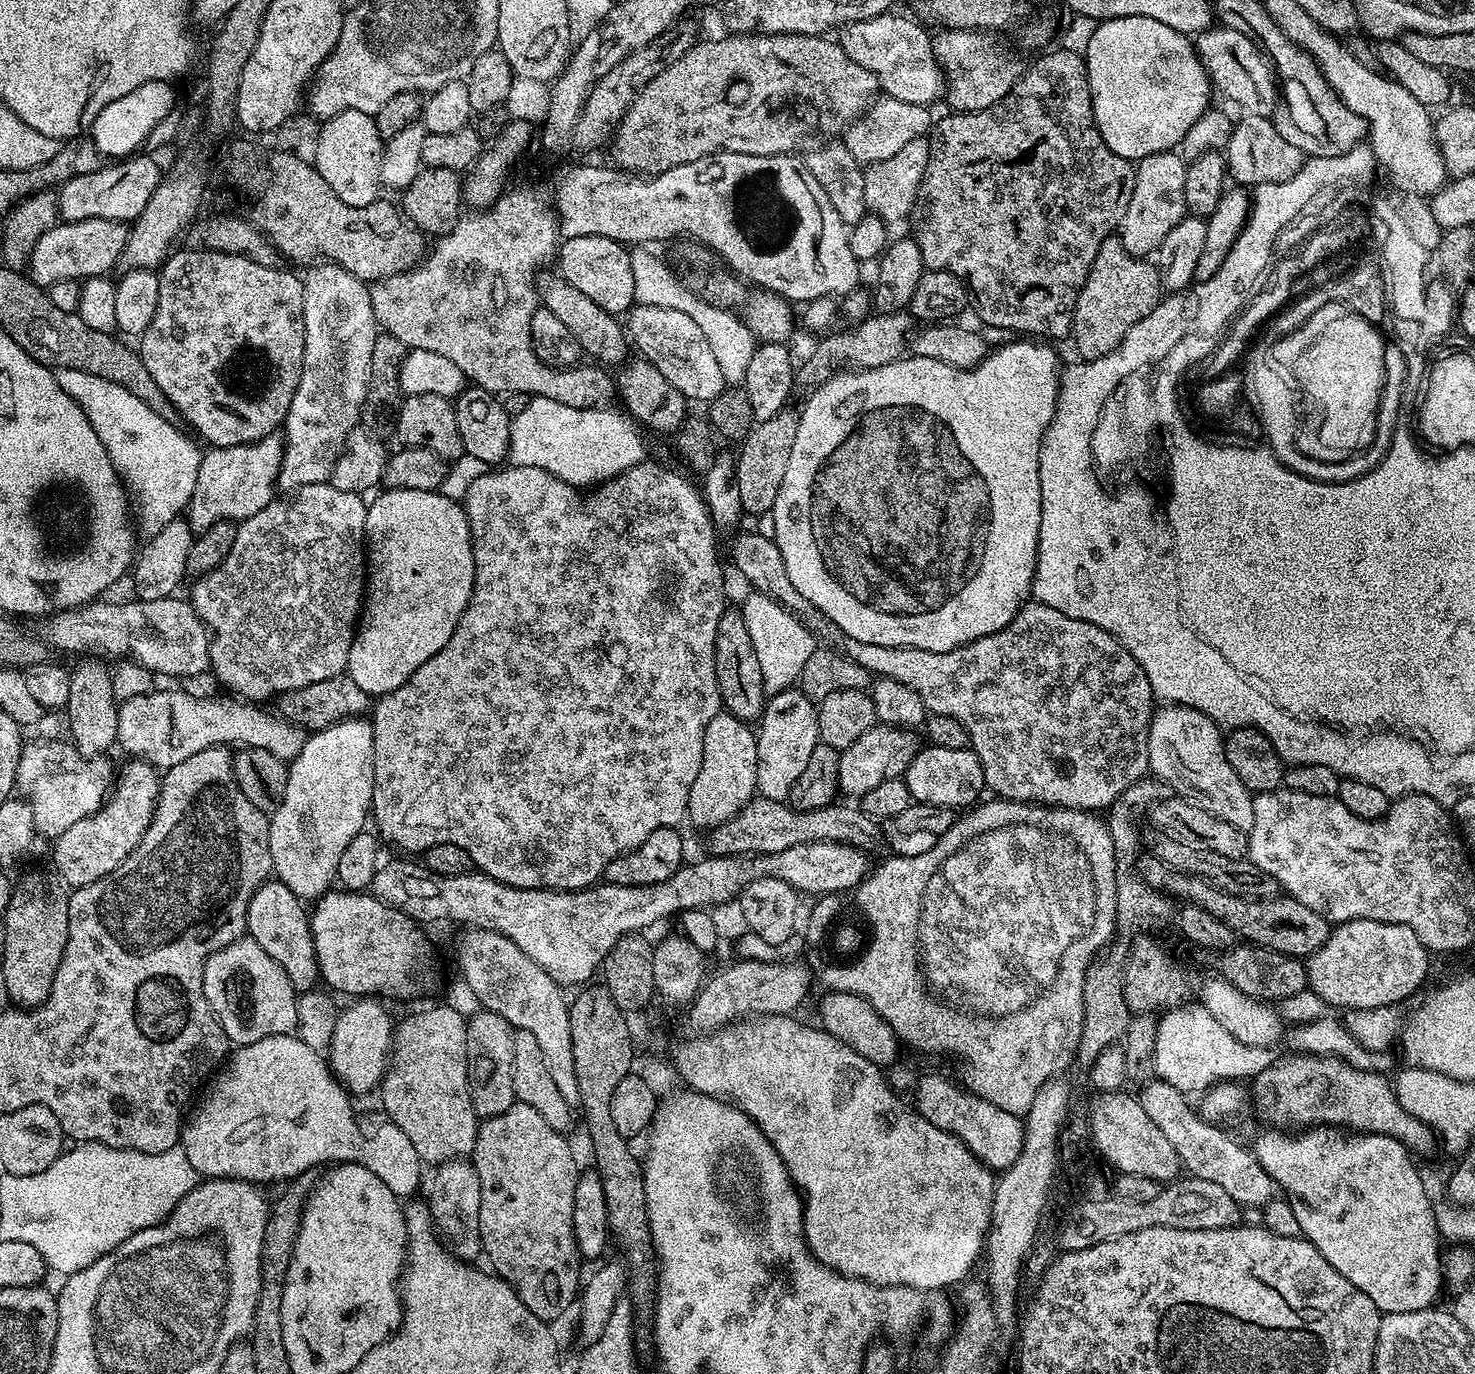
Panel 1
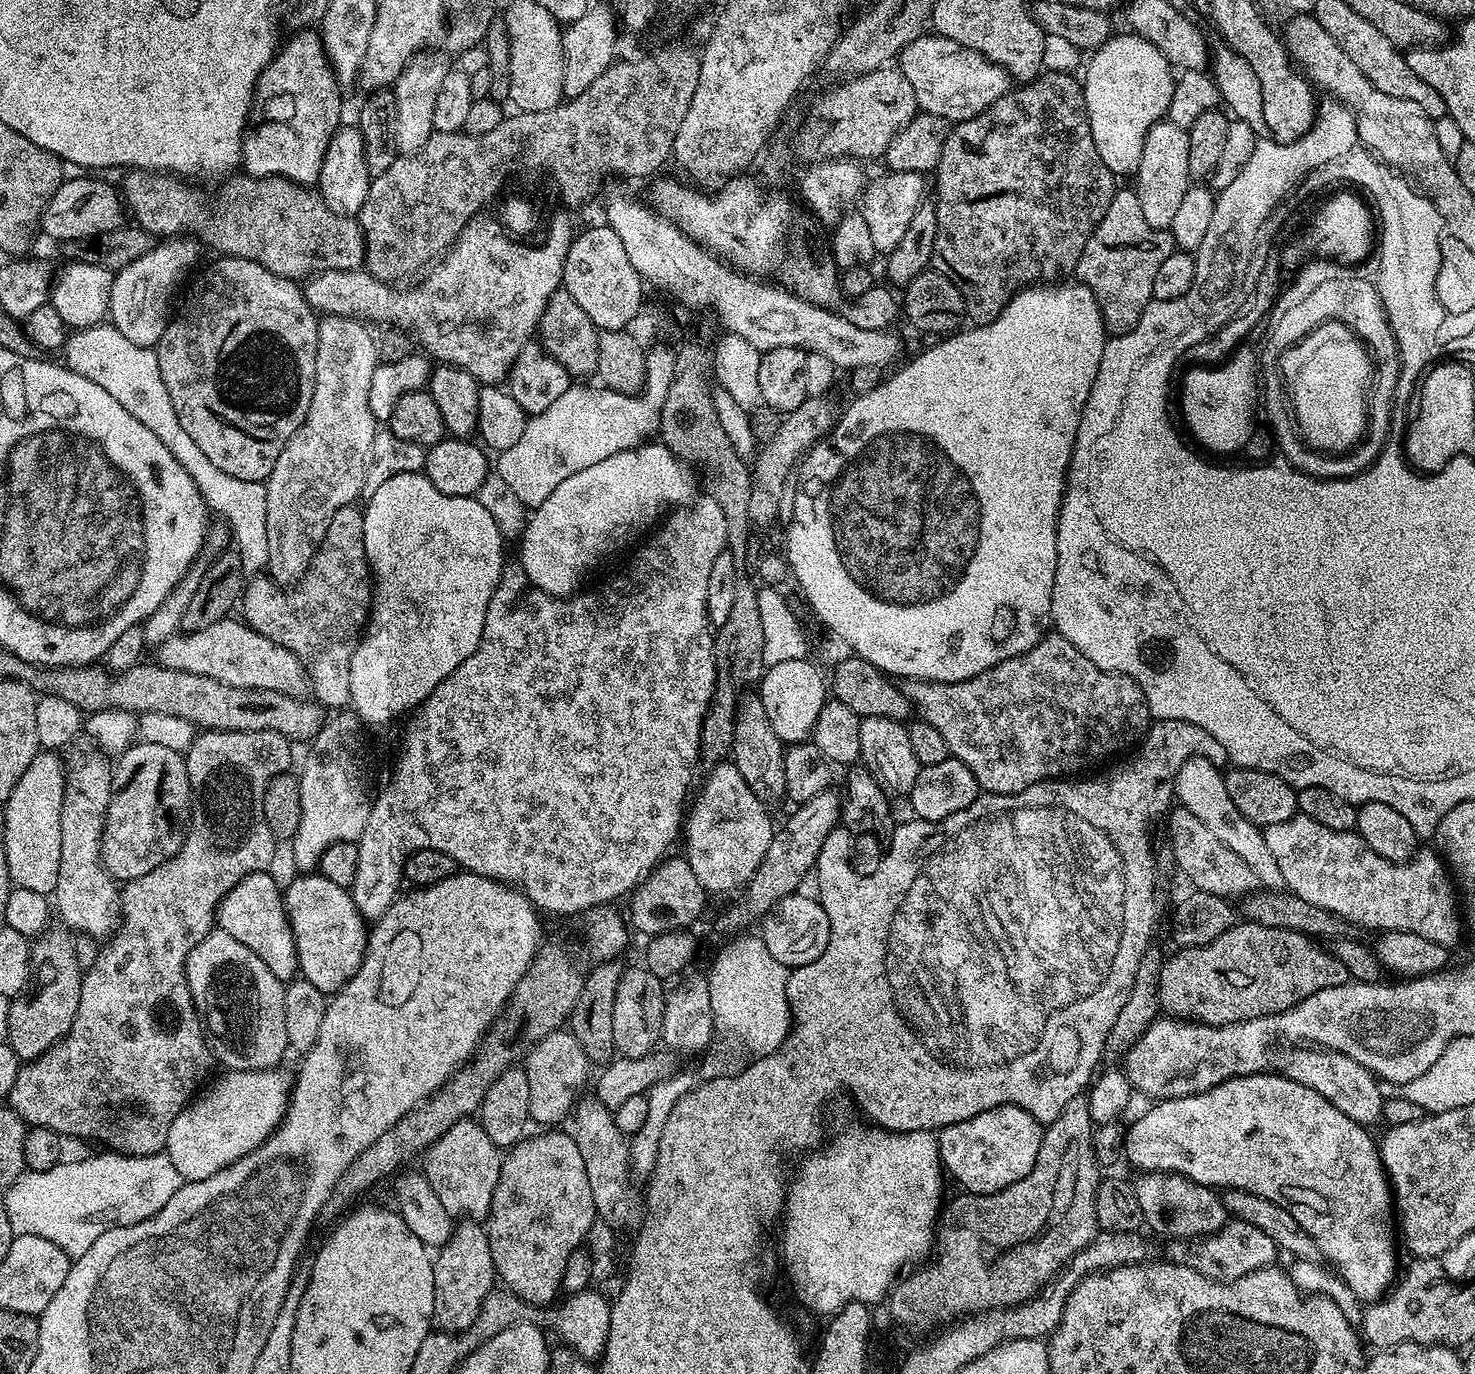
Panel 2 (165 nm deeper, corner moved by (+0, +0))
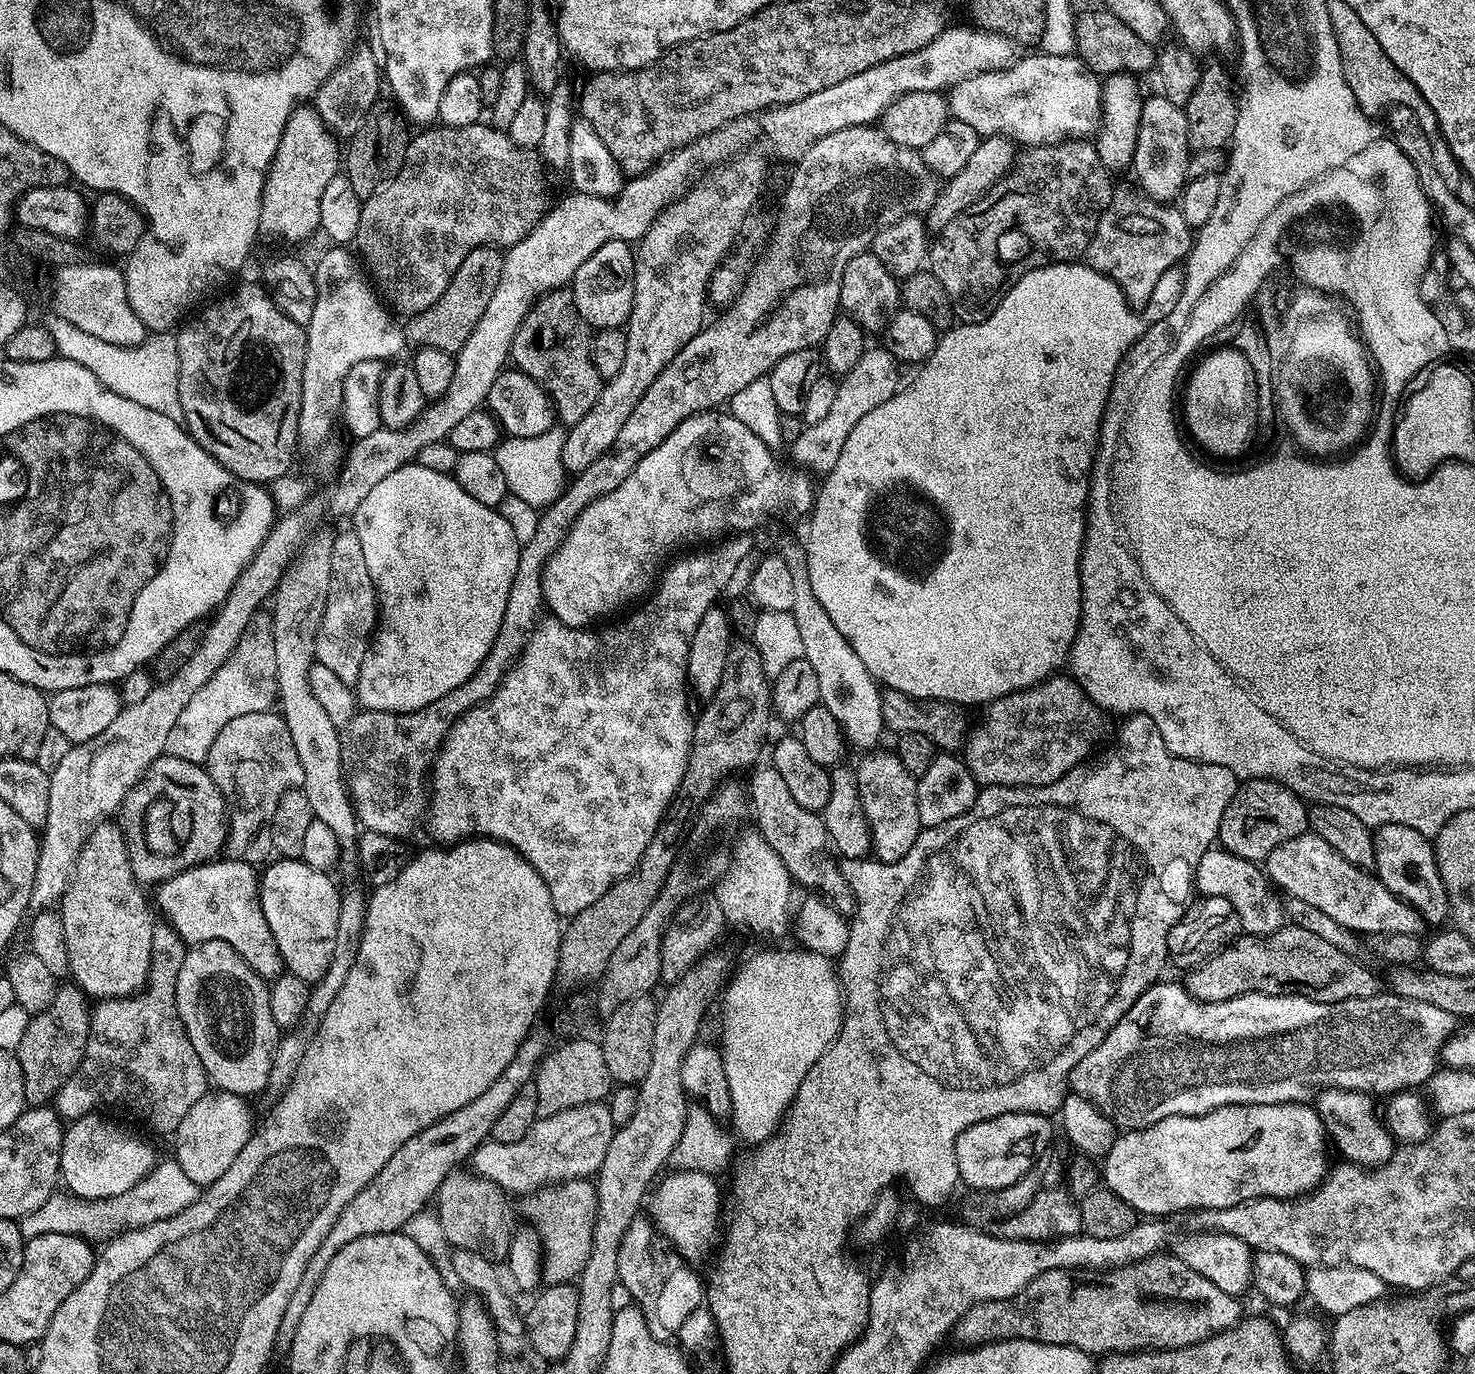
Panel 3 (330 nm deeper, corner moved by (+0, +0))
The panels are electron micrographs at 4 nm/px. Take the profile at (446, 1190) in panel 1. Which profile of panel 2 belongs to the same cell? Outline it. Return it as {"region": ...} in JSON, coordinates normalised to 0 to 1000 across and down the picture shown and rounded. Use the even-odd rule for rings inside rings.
{"region":[[[315,886],[307,893],[306,900],[298,906],[293,918],[294,924],[294,964],[308,970],[315,968],[324,959],[327,945],[335,938],[338,929],[332,916],[332,904],[327,890]]]}

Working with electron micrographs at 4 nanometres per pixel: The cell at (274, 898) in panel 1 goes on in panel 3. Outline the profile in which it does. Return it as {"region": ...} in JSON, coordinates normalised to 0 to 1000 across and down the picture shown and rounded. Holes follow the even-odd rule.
{"region":[[[146,624],[143,627],[127,632],[123,636],[112,640],[108,644],[108,655],[114,663],[113,669],[119,675],[125,688],[136,687],[137,686],[153,686],[161,691],[161,694],[180,714],[188,713],[193,710],[193,698],[188,691],[188,686],[186,686],[186,680],[183,680],[183,671],[180,671],[180,665],[178,665],[176,656],[176,638],[170,629],[159,624]]]}

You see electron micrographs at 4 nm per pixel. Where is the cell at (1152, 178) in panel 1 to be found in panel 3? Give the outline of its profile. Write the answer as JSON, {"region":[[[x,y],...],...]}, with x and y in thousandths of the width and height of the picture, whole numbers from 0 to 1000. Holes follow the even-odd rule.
{"region":[[[788,68],[778,70],[774,77],[772,100],[769,106],[767,124],[770,124],[769,133],[780,146],[795,147],[799,143],[805,133],[805,90],[801,76],[793,74]]]}

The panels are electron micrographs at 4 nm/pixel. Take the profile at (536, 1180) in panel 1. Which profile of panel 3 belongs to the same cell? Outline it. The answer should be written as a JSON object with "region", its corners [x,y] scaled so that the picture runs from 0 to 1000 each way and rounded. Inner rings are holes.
{"region":[[[393,857],[383,859],[376,862],[369,862],[369,864],[357,868],[355,871],[355,885],[361,890],[360,896],[365,903],[367,912],[367,932],[369,935],[387,934],[393,929],[397,921],[401,909],[403,901],[403,889],[404,889],[404,862],[401,858]]]}

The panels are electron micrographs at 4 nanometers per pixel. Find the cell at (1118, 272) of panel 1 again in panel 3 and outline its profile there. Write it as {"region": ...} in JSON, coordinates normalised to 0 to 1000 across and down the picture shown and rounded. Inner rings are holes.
{"region":[[[757,136],[754,140],[736,184],[736,191],[742,198],[753,202],[761,213],[765,223],[774,226],[781,218],[786,203],[792,195],[802,190],[808,183],[809,167],[801,159],[799,151],[792,147],[780,146],[772,136]]]}

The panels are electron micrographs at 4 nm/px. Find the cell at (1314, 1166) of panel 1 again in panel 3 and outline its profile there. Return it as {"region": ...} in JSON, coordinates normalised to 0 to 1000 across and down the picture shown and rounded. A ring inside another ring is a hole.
{"region":[[[889,803],[832,803],[814,812],[794,812],[793,814],[788,814],[788,817],[782,817],[776,821],[760,823],[757,828],[755,834],[753,834],[751,841],[748,842],[747,859],[753,868],[758,869],[758,872],[761,872],[761,875],[765,876],[771,884],[775,884],[778,886],[789,886],[786,885],[792,885],[794,882],[805,882],[807,879],[819,879],[818,881],[833,879],[834,878],[839,878],[844,873],[855,873],[856,872],[877,873],[887,870],[898,861],[898,857],[902,852],[900,834],[902,837],[902,828],[898,823],[896,814],[892,810],[892,806]]]}

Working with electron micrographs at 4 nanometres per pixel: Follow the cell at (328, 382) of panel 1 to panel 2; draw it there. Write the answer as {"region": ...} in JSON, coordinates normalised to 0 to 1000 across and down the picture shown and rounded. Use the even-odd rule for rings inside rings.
{"region":[[[222,229],[217,233],[216,237],[216,258],[214,258],[214,269],[213,269],[213,290],[210,290],[210,298],[207,301],[205,310],[202,310],[202,313],[194,322],[191,330],[188,330],[188,336],[186,336],[186,342],[179,352],[180,357],[180,400],[182,401],[180,416],[184,421],[191,426],[205,419],[207,414],[209,413],[209,408],[212,408],[212,402],[214,402],[214,397],[217,396],[221,389],[224,377],[226,377],[226,374],[229,371],[241,368],[245,363],[244,357],[248,348],[249,334],[252,332],[252,322],[256,311],[256,306],[251,298],[251,275],[254,275],[254,269],[256,264],[256,247],[254,244],[252,245],[246,238],[249,239],[243,232],[235,230],[224,230]]]}

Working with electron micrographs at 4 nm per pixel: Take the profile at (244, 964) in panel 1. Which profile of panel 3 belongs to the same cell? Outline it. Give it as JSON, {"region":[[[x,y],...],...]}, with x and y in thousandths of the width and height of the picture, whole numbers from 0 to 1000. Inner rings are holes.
{"region":[[[137,686],[125,692],[123,706],[121,706],[119,731],[125,745],[129,761],[137,770],[137,776],[141,779],[141,785],[150,795],[158,795],[171,799],[173,795],[182,791],[184,785],[184,771],[191,756],[191,749],[186,744],[183,735],[182,714],[178,713],[153,686]]]}

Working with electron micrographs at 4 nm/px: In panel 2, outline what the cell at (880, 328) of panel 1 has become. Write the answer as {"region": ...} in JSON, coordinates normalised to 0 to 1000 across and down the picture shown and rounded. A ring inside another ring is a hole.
{"region":[[[561,287],[548,288],[538,300],[529,305],[527,314],[512,330],[509,336],[510,359],[508,360],[508,377],[514,385],[520,381],[525,382],[528,377],[528,367],[536,355],[536,350],[543,335],[557,319],[564,314],[568,305],[568,296]]]}

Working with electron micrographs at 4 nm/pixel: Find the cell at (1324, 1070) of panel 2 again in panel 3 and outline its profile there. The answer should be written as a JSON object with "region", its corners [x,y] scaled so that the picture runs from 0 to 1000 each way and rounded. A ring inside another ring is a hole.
{"region":[[[910,792],[897,793],[892,798],[892,810],[896,814],[898,823],[908,837],[912,845],[923,848],[925,850],[935,850],[943,843],[945,838],[945,828],[941,819],[933,810],[933,803],[926,795],[916,795]]]}

